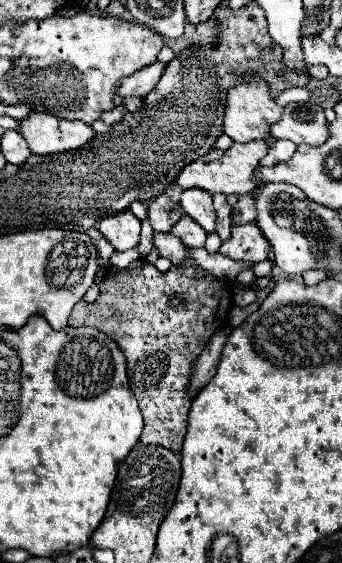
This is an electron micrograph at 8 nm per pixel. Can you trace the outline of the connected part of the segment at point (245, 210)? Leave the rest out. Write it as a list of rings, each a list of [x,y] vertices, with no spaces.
[[[244,195],[238,201],[238,209],[232,211],[232,219],[236,219],[238,223],[248,223],[256,219],[256,211],[254,211],[254,197],[252,195]]]

